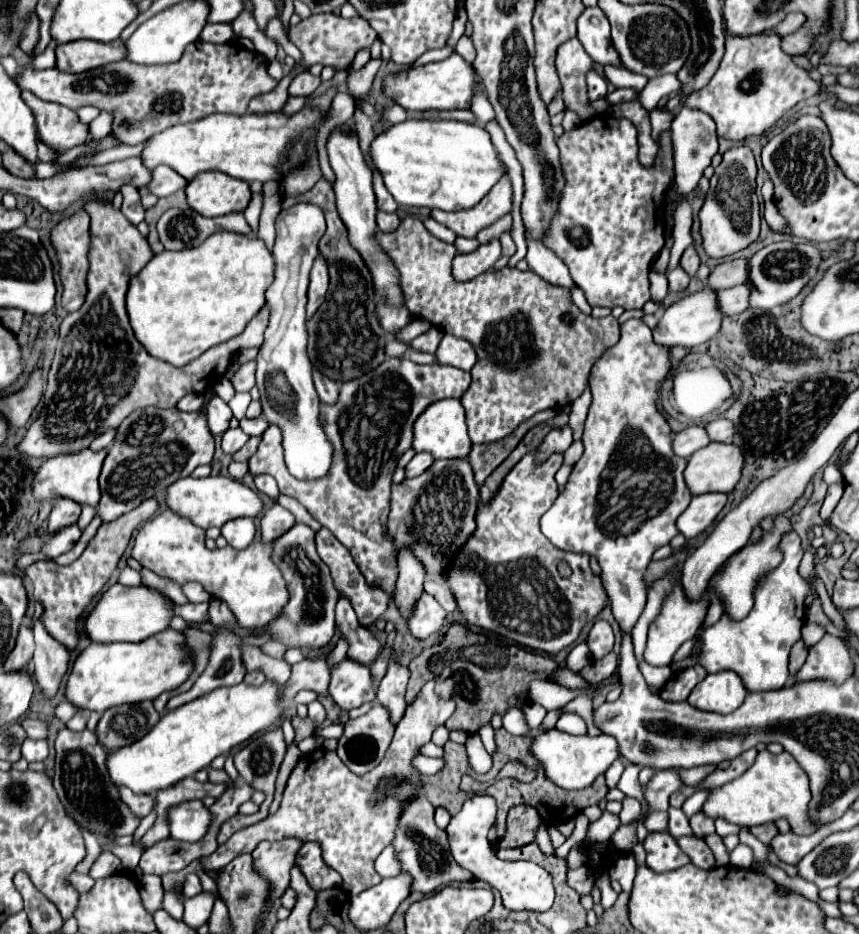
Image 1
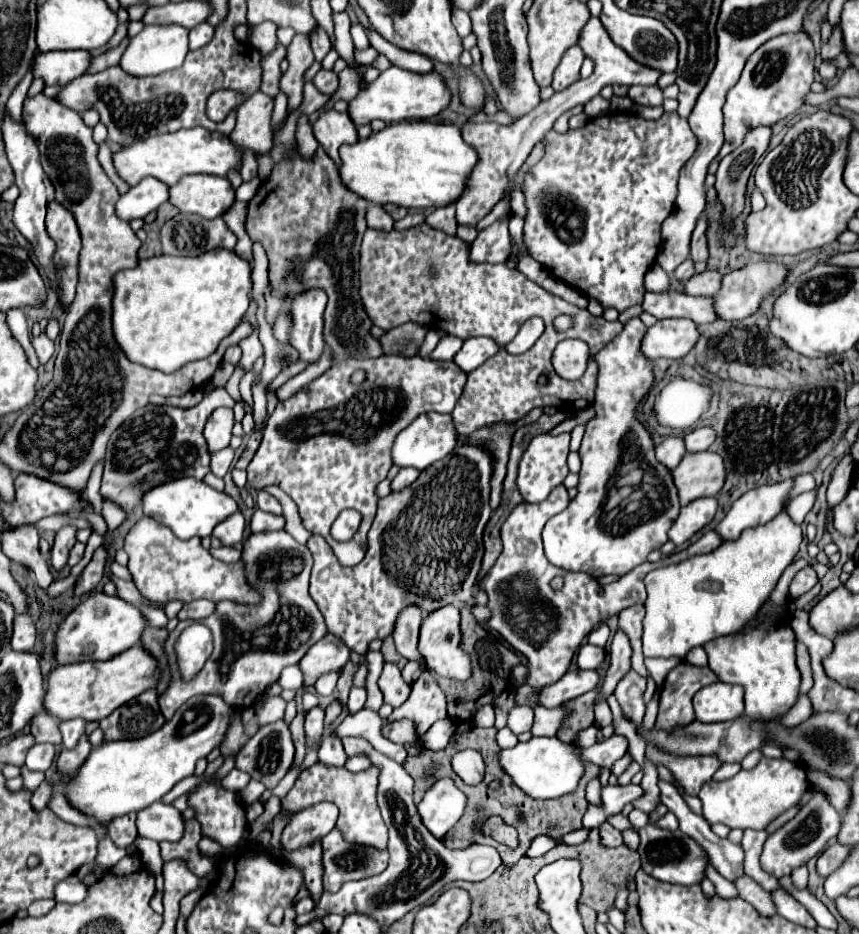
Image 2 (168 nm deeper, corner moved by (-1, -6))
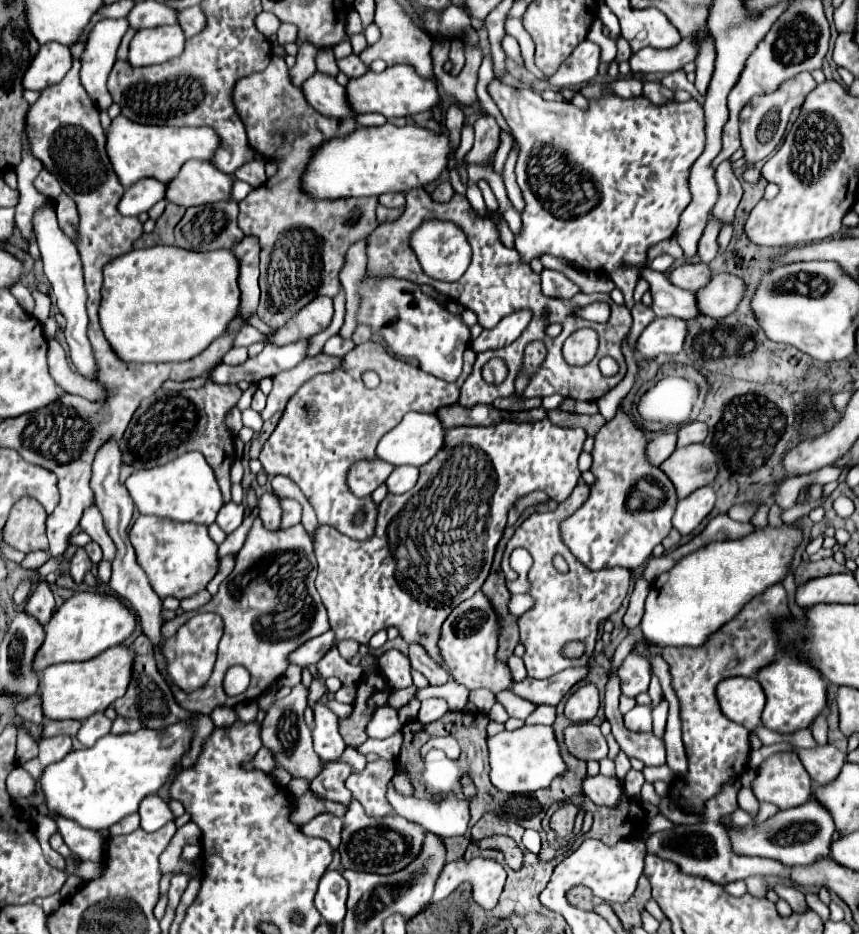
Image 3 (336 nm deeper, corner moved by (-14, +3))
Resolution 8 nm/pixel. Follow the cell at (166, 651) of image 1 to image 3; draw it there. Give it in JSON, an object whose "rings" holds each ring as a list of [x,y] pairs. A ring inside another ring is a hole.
{"rings":[[[118,645],[106,649],[102,655],[88,659],[86,663],[58,663],[42,671],[40,677],[40,697],[46,719],[78,719],[84,721],[94,713],[106,711],[116,699],[126,693],[130,685],[134,649],[128,645]]]}

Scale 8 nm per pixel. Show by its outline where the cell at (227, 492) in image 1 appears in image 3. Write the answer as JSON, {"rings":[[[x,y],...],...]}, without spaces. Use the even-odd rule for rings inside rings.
{"rings":[[[196,451],[182,455],[166,465],[132,473],[126,481],[126,489],[130,491],[130,497],[134,499],[140,513],[158,515],[172,521],[192,521],[210,525],[216,521],[216,515],[224,505],[212,467],[206,463],[202,453]]]}

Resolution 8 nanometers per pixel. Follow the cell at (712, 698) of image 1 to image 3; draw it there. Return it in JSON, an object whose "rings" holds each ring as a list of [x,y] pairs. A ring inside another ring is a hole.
{"rings":[[[730,677],[716,687],[718,703],[724,715],[754,731],[762,725],[762,709],[766,703],[760,683],[752,677]]]}

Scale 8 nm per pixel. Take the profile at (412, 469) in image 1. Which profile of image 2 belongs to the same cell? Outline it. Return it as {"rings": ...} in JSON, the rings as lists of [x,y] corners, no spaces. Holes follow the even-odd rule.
{"rings":[[[401,468],[401,470],[397,472],[397,476],[391,480],[391,490],[397,492],[397,490],[407,488],[417,476],[419,476],[419,472],[417,472],[415,468]]]}

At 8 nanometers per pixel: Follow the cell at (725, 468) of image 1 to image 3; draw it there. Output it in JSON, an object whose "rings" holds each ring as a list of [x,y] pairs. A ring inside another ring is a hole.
{"rings":[[[702,443],[678,447],[660,467],[672,479],[680,499],[698,487],[710,485],[718,475],[716,455]]]}

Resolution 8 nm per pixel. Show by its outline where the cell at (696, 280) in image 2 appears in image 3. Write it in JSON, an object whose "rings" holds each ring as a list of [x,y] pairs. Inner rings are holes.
{"rings":[[[684,263],[668,273],[668,279],[680,287],[688,289],[692,293],[698,291],[698,287],[704,287],[712,279],[712,271],[704,263]]]}

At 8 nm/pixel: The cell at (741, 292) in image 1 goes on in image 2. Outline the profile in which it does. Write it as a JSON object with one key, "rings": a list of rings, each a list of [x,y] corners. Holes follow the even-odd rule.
{"rings":[[[645,292],[643,310],[655,318],[689,318],[695,324],[707,324],[717,318],[711,298],[693,298],[683,292]]]}

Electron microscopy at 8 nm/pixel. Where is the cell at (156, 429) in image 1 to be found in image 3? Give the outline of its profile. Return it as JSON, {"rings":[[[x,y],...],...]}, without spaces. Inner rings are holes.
{"rings":[[[210,379],[200,389],[188,391],[156,391],[152,397],[144,399],[132,421],[120,439],[122,463],[134,469],[150,469],[162,463],[168,463],[184,453],[200,451],[208,465],[214,469],[216,479],[220,483],[224,501],[230,501],[230,467],[236,459],[234,453],[234,435],[224,427],[224,417],[232,405],[242,397],[242,389],[238,385],[216,385]]]}

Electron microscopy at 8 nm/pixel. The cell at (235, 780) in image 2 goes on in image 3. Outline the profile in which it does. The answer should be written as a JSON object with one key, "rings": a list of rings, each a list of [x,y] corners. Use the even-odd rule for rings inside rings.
{"rings":[[[264,747],[256,753],[256,757],[250,761],[250,769],[258,769],[258,771],[264,771],[264,773],[270,773],[274,769],[274,757],[270,751],[266,751]]]}

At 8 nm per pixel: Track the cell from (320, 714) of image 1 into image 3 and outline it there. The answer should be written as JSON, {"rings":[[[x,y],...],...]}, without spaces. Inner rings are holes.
{"rings":[[[318,703],[314,707],[314,721],[316,721],[316,727],[312,731],[314,751],[322,761],[338,759],[346,747],[338,731],[338,717],[324,703]]]}

